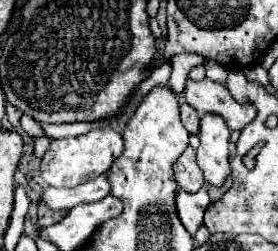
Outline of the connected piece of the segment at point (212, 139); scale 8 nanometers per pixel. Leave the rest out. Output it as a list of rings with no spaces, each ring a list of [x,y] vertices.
[[[207,114],[201,118],[199,128],[201,144],[197,148],[197,164],[203,170],[205,182],[211,186],[223,186],[231,168],[229,168],[229,128],[223,118]]]

